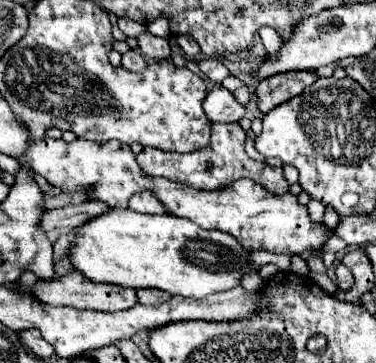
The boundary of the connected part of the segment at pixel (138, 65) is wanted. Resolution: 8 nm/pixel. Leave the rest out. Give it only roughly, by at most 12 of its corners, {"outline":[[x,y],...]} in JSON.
{"outline":[[139,52],[123,54],[123,68],[143,72],[147,62]]}

